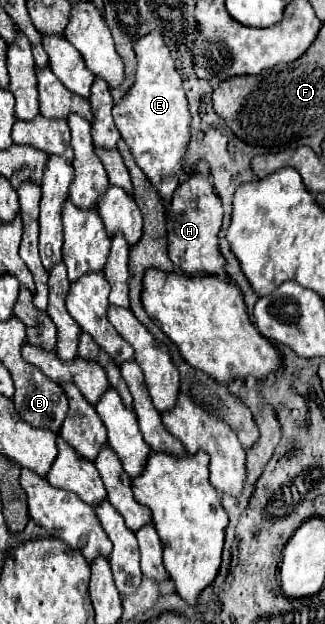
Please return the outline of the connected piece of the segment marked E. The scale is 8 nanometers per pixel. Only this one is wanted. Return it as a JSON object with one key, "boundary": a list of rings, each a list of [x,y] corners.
{"boundary":[[[158,32],[142,36],[136,44],[136,82],[132,90],[114,106],[114,124],[130,148],[136,164],[142,168],[158,196],[170,204],[174,190],[182,182],[182,160],[190,140],[190,122],[182,76],[176,72],[170,52]]]}

